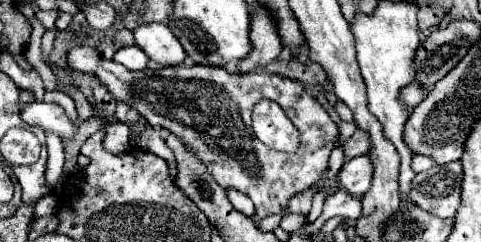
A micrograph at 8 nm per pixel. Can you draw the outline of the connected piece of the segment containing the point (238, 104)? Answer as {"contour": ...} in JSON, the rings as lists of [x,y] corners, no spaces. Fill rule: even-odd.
{"contour":[[[74,45],[68,51],[66,61],[72,71],[96,75],[116,101],[128,103],[152,127],[160,125],[178,135],[222,187],[236,187],[246,193],[256,207],[252,217],[256,225],[268,215],[282,213],[288,207],[290,197],[316,183],[326,169],[328,155],[338,139],[338,125],[328,117],[326,109],[304,85],[300,85],[300,81],[288,77],[268,73],[236,75],[228,73],[224,67],[204,65],[130,71],[114,61],[106,61],[88,45]],[[262,99],[272,99],[288,111],[288,117],[302,139],[298,153],[280,153],[256,139],[252,131],[252,109]]]}

